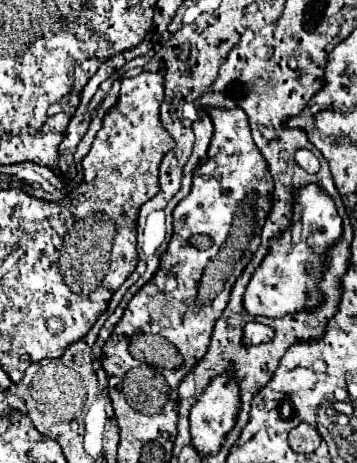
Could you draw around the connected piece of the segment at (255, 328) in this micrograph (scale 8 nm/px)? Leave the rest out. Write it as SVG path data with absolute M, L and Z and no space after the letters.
M249 322L245 326L245 336L243 340L247 344L261 344L265 342L271 342L275 336L275 330L271 326L265 326L265 324L259 324L259 322Z

